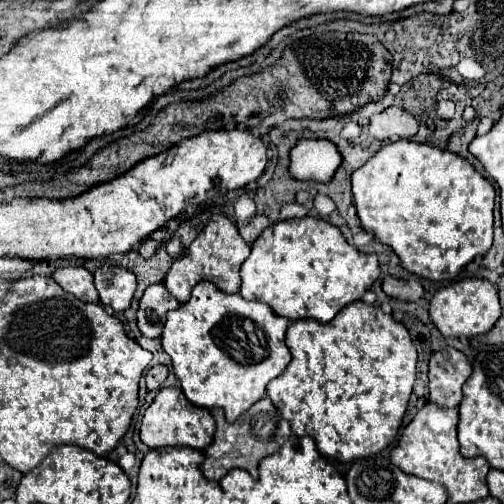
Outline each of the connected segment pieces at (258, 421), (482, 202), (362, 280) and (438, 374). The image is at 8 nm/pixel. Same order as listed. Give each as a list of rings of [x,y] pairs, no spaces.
[[[261,398],[257,404],[253,404],[253,408],[249,408],[233,424],[229,424],[225,420],[223,410],[219,410],[219,408],[213,408],[211,414],[217,420],[217,432],[215,432],[213,442],[203,450],[205,460],[201,464],[201,472],[207,480],[221,480],[233,468],[243,468],[253,478],[257,478],[257,466],[259,466],[261,458],[277,452],[283,446],[283,442],[291,436],[289,422],[285,418],[281,418],[279,410],[269,402],[269,398]]]
[[[409,140],[391,142],[385,144],[367,164],[353,172],[351,184],[357,216],[363,228],[373,232],[381,244],[391,246],[407,272],[435,282],[453,280],[463,266],[467,266],[475,256],[487,254],[491,248],[495,188],[457,154]]]
[[[295,218],[271,224],[253,242],[249,258],[241,266],[241,296],[245,300],[259,300],[271,306],[271,310],[289,320],[313,318],[323,324],[331,322],[341,308],[359,300],[379,278],[381,268],[375,254],[363,254],[343,238],[341,230],[321,218]]]
[[[455,348],[439,350],[429,360],[429,402],[441,408],[457,408],[461,386],[471,376],[467,356]]]

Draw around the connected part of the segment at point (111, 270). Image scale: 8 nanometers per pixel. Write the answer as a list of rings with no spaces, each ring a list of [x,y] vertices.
[[[103,264],[95,270],[95,288],[103,304],[115,312],[125,312],[135,294],[135,274],[123,266]]]

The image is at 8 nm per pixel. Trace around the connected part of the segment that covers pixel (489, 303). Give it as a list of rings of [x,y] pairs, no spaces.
[[[463,278],[459,282],[443,286],[435,292],[435,296],[431,298],[431,304],[429,304],[429,314],[431,314],[433,324],[445,338],[485,334],[493,328],[493,324],[501,316],[497,288],[489,280],[483,280],[483,278]]]

